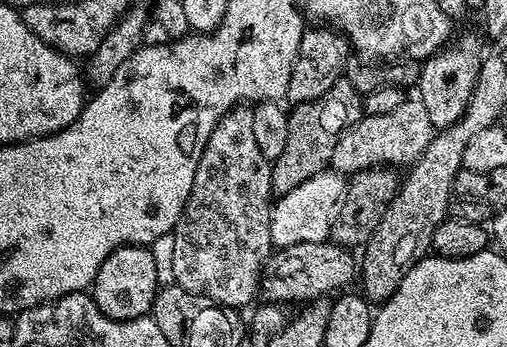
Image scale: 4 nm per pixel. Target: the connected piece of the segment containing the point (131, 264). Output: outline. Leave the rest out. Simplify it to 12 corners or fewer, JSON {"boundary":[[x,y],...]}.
{"boundary":[[150,248],[103,260],[89,295],[109,319],[150,314],[160,288]]}

